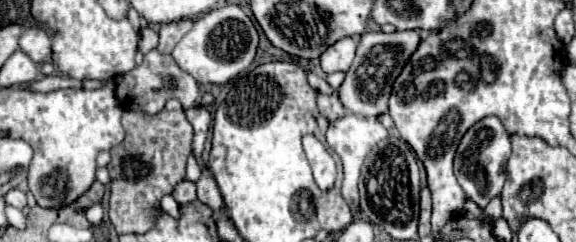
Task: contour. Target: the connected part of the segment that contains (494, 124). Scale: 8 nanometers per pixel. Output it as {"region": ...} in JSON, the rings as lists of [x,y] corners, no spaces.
{"region":[[[486,116],[482,120],[478,120],[462,138],[458,150],[456,150],[456,158],[454,158],[454,174],[458,178],[458,184],[462,186],[462,190],[466,192],[466,198],[476,202],[480,208],[486,208],[486,204],[494,198],[494,196],[500,196],[502,192],[502,186],[504,186],[504,180],[506,180],[506,172],[504,172],[504,166],[506,166],[506,160],[510,158],[510,134],[504,130],[502,122],[496,118],[496,116]]]}

